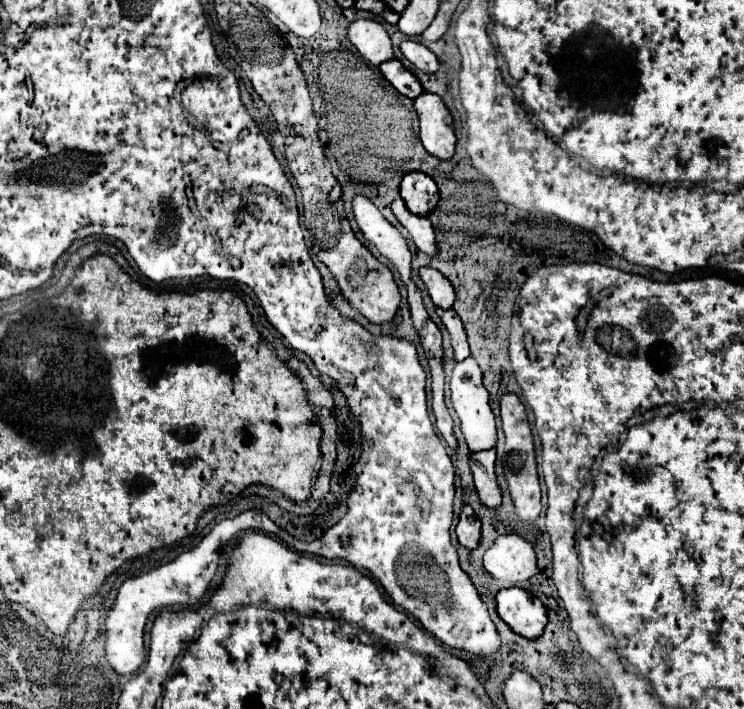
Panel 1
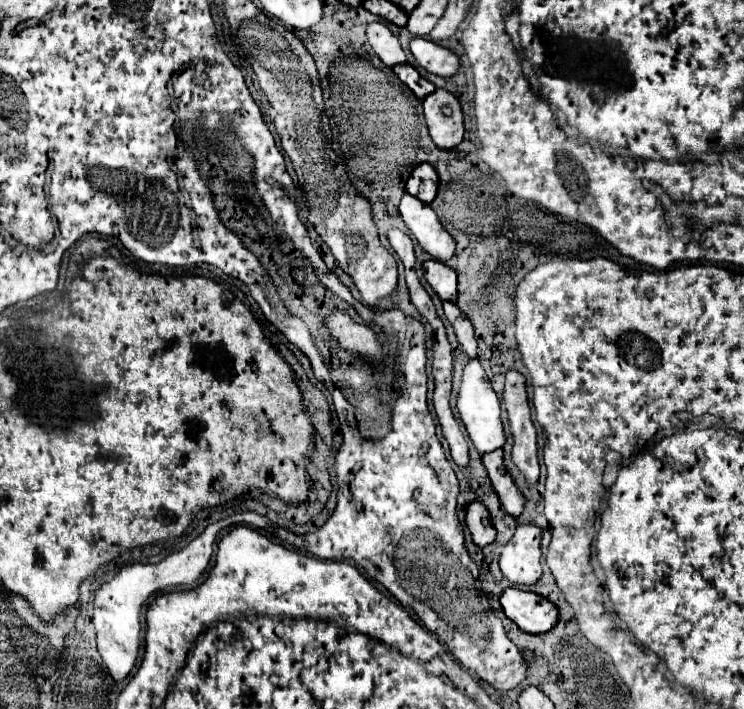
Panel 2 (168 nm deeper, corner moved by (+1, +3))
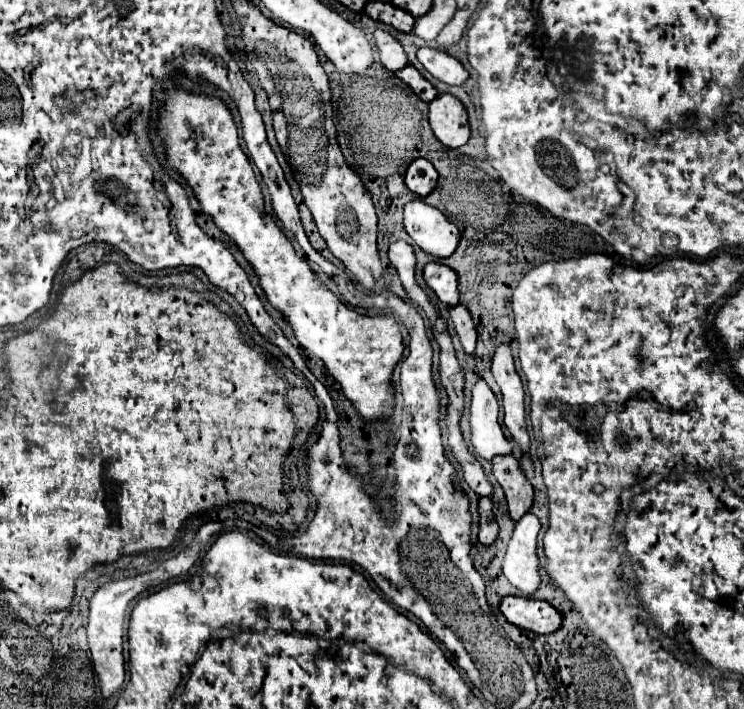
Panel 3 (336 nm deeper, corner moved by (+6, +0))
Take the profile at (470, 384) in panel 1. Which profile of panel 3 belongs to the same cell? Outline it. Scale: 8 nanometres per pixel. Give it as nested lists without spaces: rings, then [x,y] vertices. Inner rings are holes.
[[[478,379],[472,387],[470,405],[470,429],[472,447],[482,459],[492,459],[494,455],[510,455],[512,445],[500,429],[498,423],[498,399],[484,379]]]

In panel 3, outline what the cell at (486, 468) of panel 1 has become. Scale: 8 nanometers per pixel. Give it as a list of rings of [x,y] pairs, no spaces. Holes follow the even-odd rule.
[[[496,455],[492,459],[492,473],[504,489],[510,519],[520,521],[522,515],[532,507],[532,485],[524,477],[518,461],[510,455]]]

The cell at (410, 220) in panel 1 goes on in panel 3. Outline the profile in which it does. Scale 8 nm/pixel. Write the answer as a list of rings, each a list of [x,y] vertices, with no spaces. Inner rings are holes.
[[[416,199],[404,207],[404,229],[412,241],[428,255],[446,259],[460,241],[460,231],[436,207]]]

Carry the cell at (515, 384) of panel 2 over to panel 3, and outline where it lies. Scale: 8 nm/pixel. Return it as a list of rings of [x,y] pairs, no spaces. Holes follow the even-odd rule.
[[[500,345],[492,359],[492,375],[502,389],[502,405],[504,405],[504,423],[512,435],[512,439],[520,445],[522,453],[530,451],[530,437],[526,431],[524,419],[524,387],[514,369],[514,359],[508,345]]]

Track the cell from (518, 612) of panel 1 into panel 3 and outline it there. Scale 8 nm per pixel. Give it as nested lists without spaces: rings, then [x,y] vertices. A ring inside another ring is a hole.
[[[504,597],[500,611],[512,625],[538,635],[554,633],[562,623],[562,615],[550,603],[530,597]]]

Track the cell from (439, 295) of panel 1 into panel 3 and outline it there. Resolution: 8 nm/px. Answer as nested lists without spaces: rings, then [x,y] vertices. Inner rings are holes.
[[[430,261],[424,267],[424,281],[426,285],[438,295],[438,299],[446,305],[458,305],[458,287],[456,287],[456,273],[438,263],[438,261]]]

